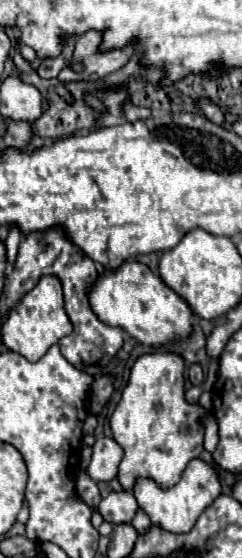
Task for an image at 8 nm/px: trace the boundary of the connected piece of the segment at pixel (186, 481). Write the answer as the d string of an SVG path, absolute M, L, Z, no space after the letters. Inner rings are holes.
M192 458L188 462L186 470L182 472L180 482L170 488L160 488L152 478L138 478L136 484L132 486L134 498L138 500L140 508L144 508L148 512L150 520L160 524L164 530L174 532L174 534L182 534L182 532L192 530L198 516L220 496L220 490L222 490L222 486L220 486L220 480L218 480L214 466L206 464L202 458ZM206 466L208 466L208 476L206 476Z

